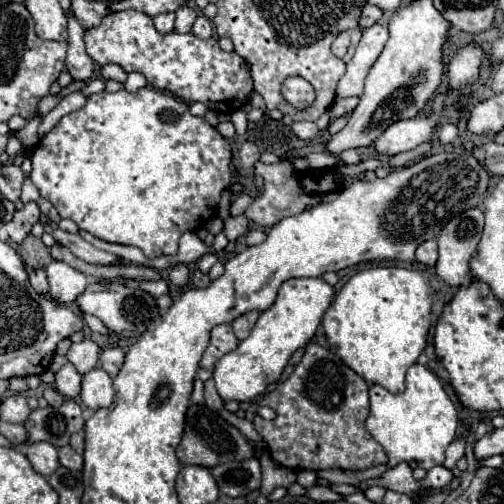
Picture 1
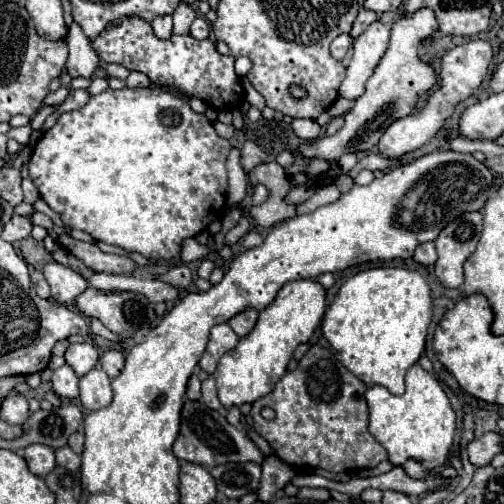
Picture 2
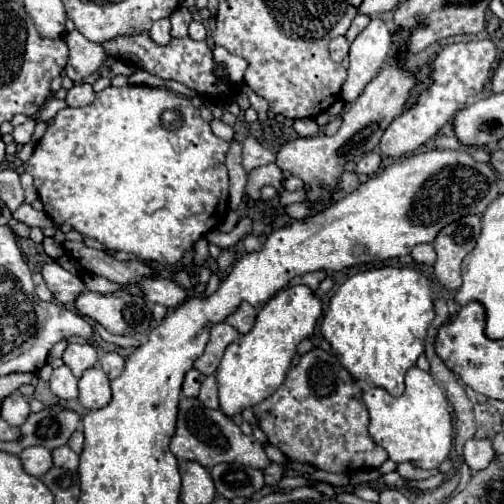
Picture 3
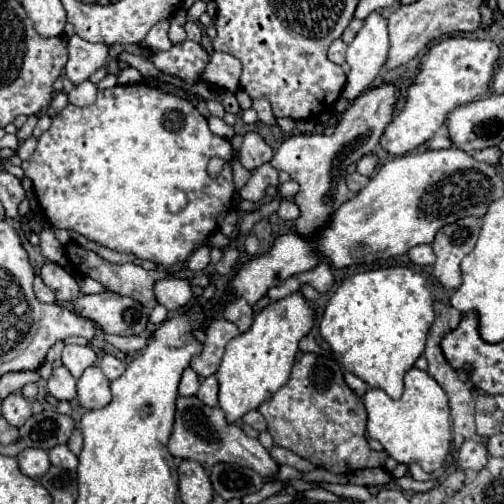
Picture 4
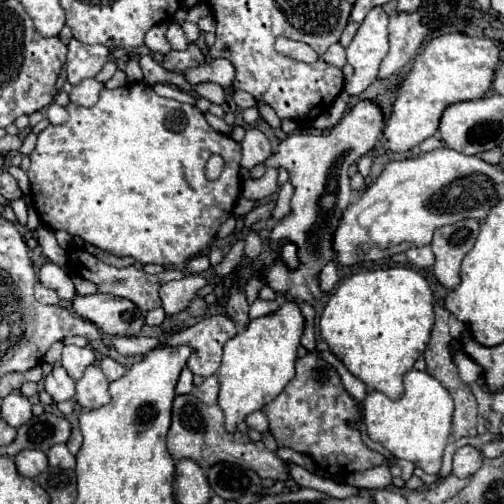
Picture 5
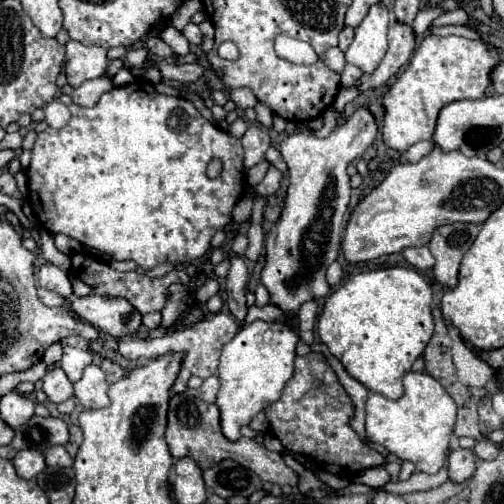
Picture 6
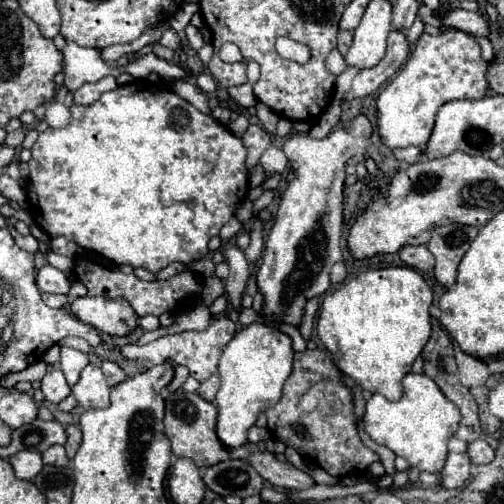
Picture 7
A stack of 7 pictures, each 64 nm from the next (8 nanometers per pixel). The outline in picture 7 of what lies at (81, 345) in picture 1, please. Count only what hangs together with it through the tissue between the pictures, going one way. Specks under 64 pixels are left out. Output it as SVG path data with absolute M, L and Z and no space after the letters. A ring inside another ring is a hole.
M62 348L62 356L60 356L60 364L62 364L62 372L66 376L66 382L70 386L74 386L80 378L82 368L88 364L88 354L74 350L74 348Z

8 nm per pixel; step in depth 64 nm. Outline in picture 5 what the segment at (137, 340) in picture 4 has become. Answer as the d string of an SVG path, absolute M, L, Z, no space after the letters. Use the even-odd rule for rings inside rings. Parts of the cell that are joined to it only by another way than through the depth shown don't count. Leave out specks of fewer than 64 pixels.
M130 336L130 338L112 338L112 346L124 354L124 356L144 356L152 348L160 346L162 342L158 338L142 338L142 336Z

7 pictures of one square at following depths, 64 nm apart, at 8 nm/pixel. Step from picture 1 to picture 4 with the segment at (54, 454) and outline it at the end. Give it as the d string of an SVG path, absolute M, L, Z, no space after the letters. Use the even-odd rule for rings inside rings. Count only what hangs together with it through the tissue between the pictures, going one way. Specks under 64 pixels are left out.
M26 448L16 458L18 458L18 464L20 464L20 470L30 478L40 478L50 468L48 452L42 450L42 448Z

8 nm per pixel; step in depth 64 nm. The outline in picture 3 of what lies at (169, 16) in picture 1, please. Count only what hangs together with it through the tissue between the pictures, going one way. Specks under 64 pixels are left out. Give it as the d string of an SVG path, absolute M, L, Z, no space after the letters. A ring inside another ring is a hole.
M162 18L162 20L156 20L150 28L150 36L156 44L168 44L170 42L170 18Z

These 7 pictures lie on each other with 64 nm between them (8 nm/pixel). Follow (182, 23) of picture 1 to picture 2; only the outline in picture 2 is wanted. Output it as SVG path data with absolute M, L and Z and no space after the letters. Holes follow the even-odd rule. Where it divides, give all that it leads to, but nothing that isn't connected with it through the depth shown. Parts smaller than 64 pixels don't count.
M182 2L176 8L176 12L172 14L172 18L174 18L174 34L188 34L190 32L190 24L196 18L196 12L188 4Z

